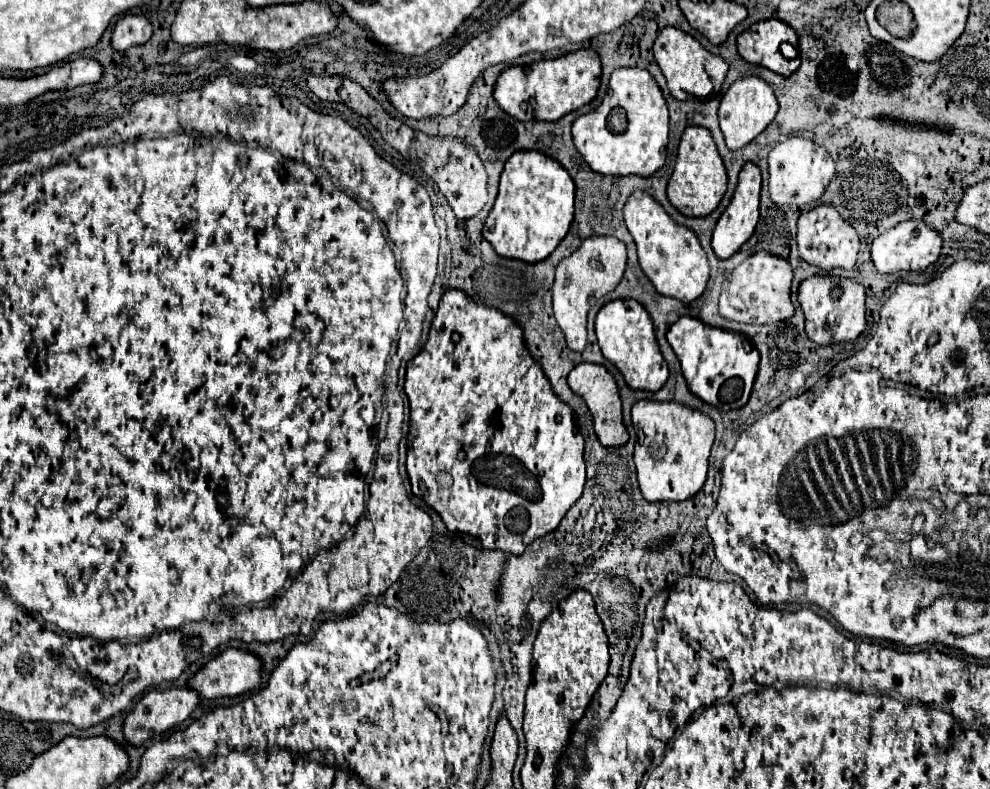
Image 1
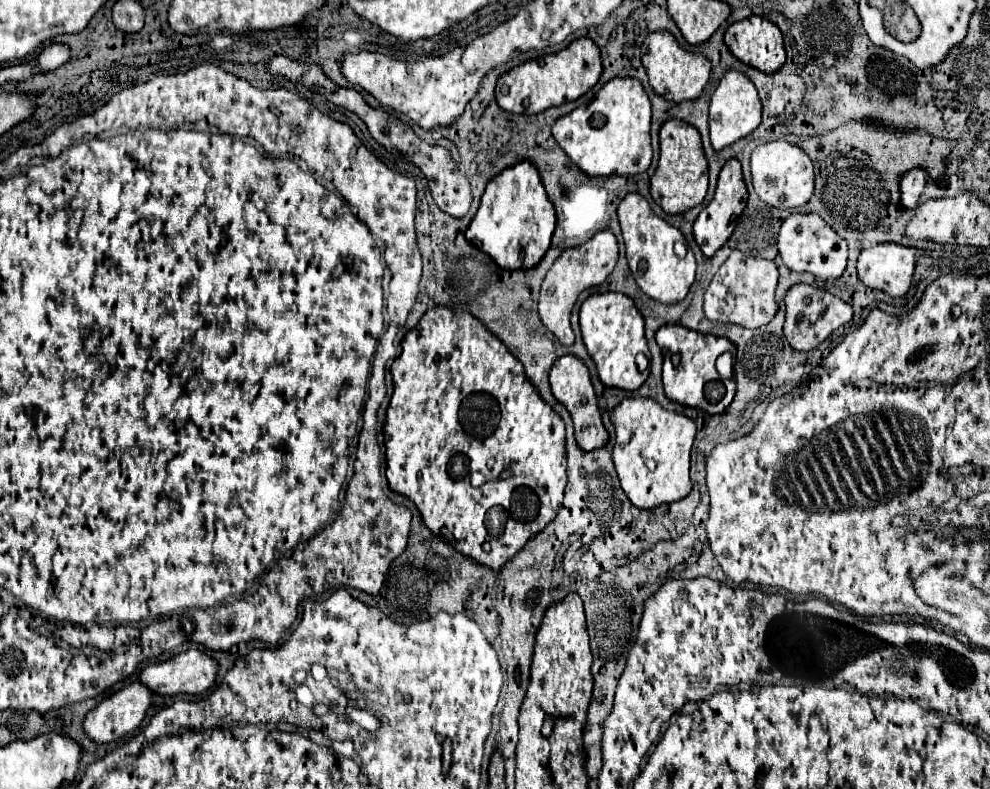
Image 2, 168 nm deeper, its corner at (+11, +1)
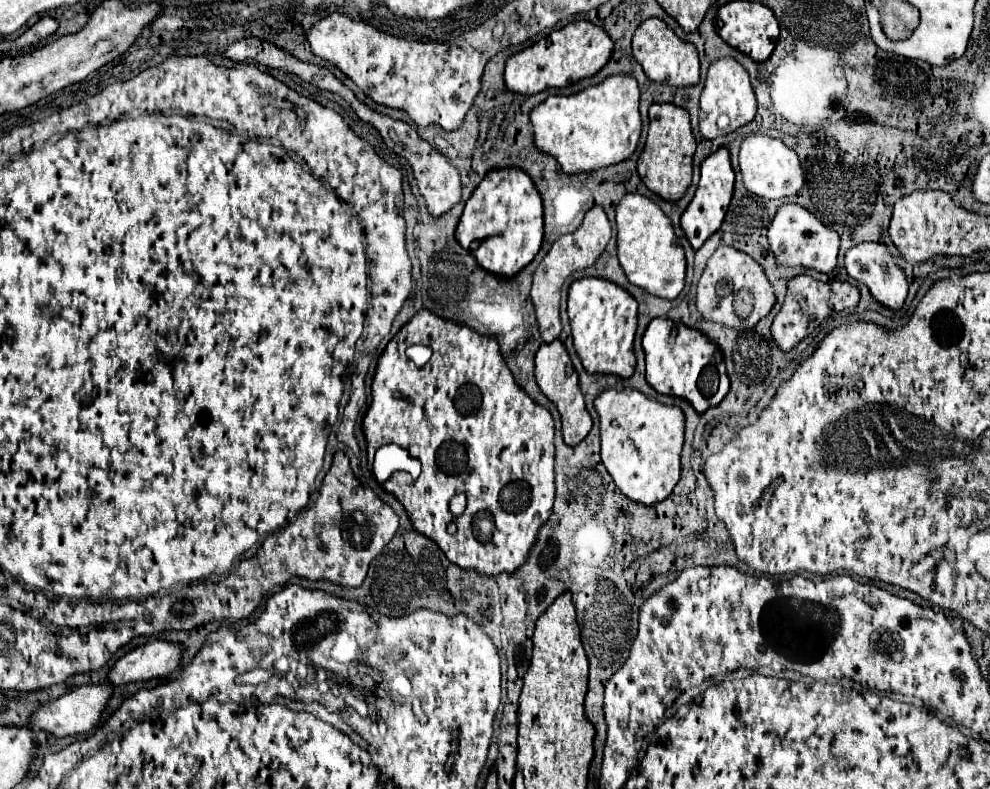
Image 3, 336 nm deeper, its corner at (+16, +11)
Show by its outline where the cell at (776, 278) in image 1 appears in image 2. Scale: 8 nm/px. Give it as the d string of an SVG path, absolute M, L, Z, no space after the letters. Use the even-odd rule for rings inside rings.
M733 251L721 265L721 269L715 273L705 291L705 317L709 321L741 325L749 329L767 325L779 309L775 301L775 287L777 265L773 261L747 257L741 251Z

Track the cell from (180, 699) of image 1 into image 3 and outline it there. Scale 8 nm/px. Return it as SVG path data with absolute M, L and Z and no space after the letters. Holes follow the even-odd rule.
M106 683L106 685L86 685L86 687L72 689L72 693L66 693L58 701L52 701L50 705L40 705L40 709L32 717L30 729L34 729L34 731L44 729L44 731L50 731L56 737L90 733L90 731L94 731L100 725L102 713L106 711L106 705L110 703L112 695L114 695L114 685L112 683Z

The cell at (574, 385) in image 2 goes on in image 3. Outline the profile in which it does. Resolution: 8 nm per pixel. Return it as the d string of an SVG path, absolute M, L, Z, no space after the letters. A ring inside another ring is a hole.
M560 339L552 341L552 343L542 343L542 347L536 353L536 381L538 387L542 389L542 393L558 407L560 415L562 415L562 433L564 433L564 441L566 445L578 445L592 429L592 419L586 411L584 405L584 397L580 393L580 385L574 377L566 375L566 367L570 365L570 355L564 347L564 343Z

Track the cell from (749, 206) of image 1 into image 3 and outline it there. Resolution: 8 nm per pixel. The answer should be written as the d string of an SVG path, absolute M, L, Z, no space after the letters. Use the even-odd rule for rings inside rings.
M720 147L716 153L712 153L710 157L704 159L702 163L702 177L696 189L696 195L692 199L692 203L688 205L688 209L682 215L682 229L690 241L690 245L694 249L700 249L702 243L720 229L728 205L732 201L732 193L734 193L734 169L730 165L730 151L728 147Z

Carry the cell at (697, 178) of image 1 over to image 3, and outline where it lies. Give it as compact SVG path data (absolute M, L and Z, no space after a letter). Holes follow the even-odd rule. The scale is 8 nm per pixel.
M656 103L650 107L650 131L644 151L638 159L638 175L644 185L666 201L678 201L692 181L692 157L696 139L690 129L690 115L674 103Z

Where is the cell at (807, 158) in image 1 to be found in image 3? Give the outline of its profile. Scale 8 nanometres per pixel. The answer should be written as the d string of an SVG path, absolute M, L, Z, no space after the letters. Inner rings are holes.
M758 133L746 137L740 147L740 173L746 189L750 193L758 193L758 197L764 199L794 197L804 185L804 171L796 151L784 145L782 139L758 135Z

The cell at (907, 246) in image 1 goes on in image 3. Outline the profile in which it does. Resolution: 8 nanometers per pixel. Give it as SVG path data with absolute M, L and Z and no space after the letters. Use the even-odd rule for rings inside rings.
M864 241L864 243L856 243L844 257L844 265L846 271L852 279L868 285L870 293L874 295L874 299L878 299L882 305L890 307L890 309L900 309L904 305L904 299L908 295L908 279L904 275L904 271L898 267L896 263L896 255L890 253L888 245L884 243L874 243L874 241Z

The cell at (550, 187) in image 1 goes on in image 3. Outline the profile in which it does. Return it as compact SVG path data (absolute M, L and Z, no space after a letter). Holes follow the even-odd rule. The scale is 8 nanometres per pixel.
M518 167L492 169L474 189L466 201L460 217L456 239L468 249L484 269L500 273L500 277L512 277L524 269L540 251L544 237L544 207L542 197L528 177Z

